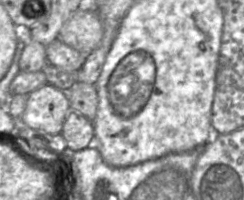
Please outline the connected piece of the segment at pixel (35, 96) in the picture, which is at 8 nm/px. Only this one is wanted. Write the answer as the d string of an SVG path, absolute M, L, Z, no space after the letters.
M45 84L28 95L20 123L50 135L61 134L70 111L67 92Z

